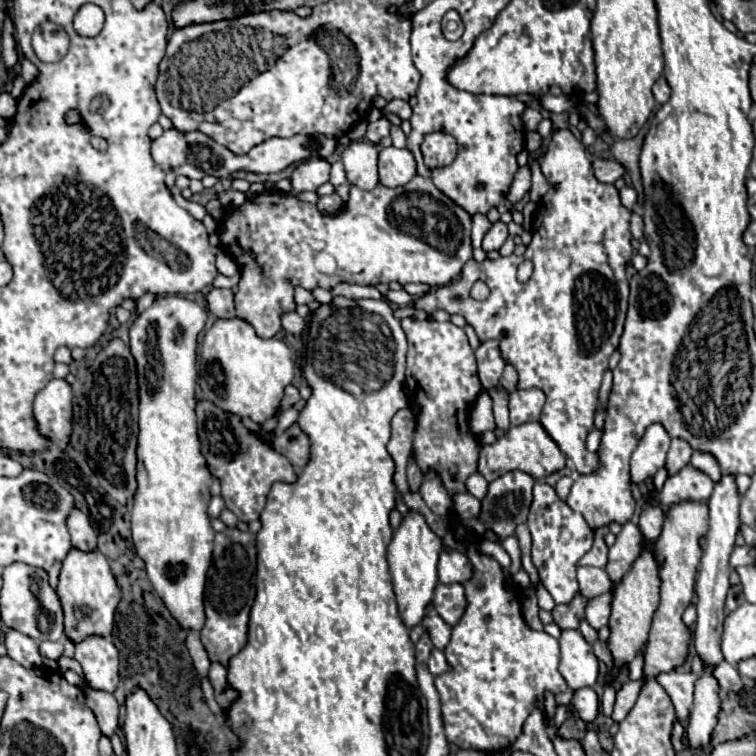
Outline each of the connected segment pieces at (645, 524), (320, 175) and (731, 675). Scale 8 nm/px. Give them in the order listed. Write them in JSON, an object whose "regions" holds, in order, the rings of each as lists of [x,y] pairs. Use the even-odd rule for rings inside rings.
{"regions":[[[[645,504],[641,520],[639,520],[639,530],[643,532],[643,536],[645,536],[647,542],[655,542],[657,540],[657,536],[661,534],[663,518],[665,516],[663,516],[663,512],[661,512],[661,508],[657,504],[653,504],[653,506]]],[[[323,158],[317,160],[305,160],[297,164],[297,168],[291,174],[291,186],[293,192],[305,192],[305,190],[317,190],[321,184],[329,180],[329,162]]],[[[721,662],[719,664],[719,672],[713,672],[713,676],[719,680],[719,686],[723,690],[733,690],[733,692],[739,692],[743,688],[743,680],[737,672],[737,668],[733,664],[727,664],[727,662]]]]}

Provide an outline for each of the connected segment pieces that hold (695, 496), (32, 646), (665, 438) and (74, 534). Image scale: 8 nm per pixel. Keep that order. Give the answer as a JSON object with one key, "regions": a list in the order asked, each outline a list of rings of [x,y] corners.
{"regions":[[[[685,466],[677,476],[667,478],[663,490],[657,494],[657,504],[671,506],[679,504],[683,500],[695,500],[695,502],[707,502],[713,492],[713,480],[705,476],[703,472]]],[[[7,630],[5,646],[7,646],[7,654],[21,666],[25,666],[25,668],[43,666],[43,656],[39,654],[39,644],[35,640],[31,640],[29,636],[23,636],[21,632],[15,632],[15,630]]],[[[651,424],[631,456],[631,482],[641,488],[647,478],[651,478],[659,468],[663,468],[669,444],[671,438],[665,428],[661,424]]],[[[79,508],[71,510],[67,518],[67,528],[71,534],[71,542],[77,550],[83,550],[83,552],[97,550],[97,536],[89,524],[89,518]]]]}

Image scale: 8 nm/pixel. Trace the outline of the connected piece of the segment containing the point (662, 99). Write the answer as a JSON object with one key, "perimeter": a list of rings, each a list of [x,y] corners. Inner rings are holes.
{"perimeter":[[[661,76],[661,78],[655,82],[655,86],[653,86],[653,96],[655,96],[655,100],[657,100],[659,104],[665,104],[665,102],[669,100],[669,94],[671,94],[671,88],[669,88],[667,80]]]}

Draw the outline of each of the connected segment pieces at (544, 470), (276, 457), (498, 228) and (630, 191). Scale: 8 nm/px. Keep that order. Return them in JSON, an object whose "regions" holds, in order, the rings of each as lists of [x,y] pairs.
{"regions":[[[[529,422],[521,426],[511,426],[509,432],[499,436],[493,444],[479,444],[478,472],[488,482],[492,482],[505,472],[521,470],[533,478],[545,478],[565,466],[565,456],[557,448],[557,444],[549,438],[539,422]]],[[[209,400],[197,402],[197,422],[199,422],[199,440],[203,456],[207,458],[209,470],[221,480],[221,494],[227,508],[241,520],[257,520],[265,508],[265,498],[275,482],[295,482],[297,470],[291,462],[275,452],[271,444],[259,440],[255,434],[245,430],[239,416],[219,410]]],[[[495,222],[495,224],[489,228],[489,232],[485,234],[481,248],[483,248],[485,252],[499,250],[501,244],[505,242],[505,238],[507,238],[507,226],[505,226],[503,222]]],[[[625,186],[625,188],[621,190],[621,202],[623,202],[623,206],[625,206],[625,208],[633,210],[633,206],[637,204],[637,192],[635,192],[635,188]]]]}

